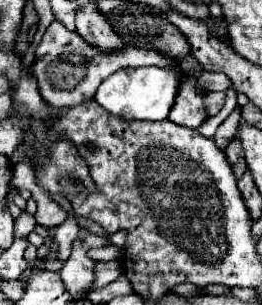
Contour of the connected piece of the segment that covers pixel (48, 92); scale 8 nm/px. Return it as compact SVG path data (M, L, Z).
M54 20L46 28L34 56L36 56L36 60L30 66L30 72L38 82L38 92L40 92L42 100L52 108L68 108L68 106L82 104L84 100L90 100L94 96L94 92L98 90L98 86L102 84L102 80L106 80L110 74L114 74L120 68L128 68L128 66L170 68L172 66L174 70L180 70L178 64L174 64L172 60L168 64L168 58L154 50L130 46L130 48L110 52L110 54L98 52L98 48L90 48L90 44L86 44L86 40L82 40L78 36L78 32L66 30L66 26L58 20Z

